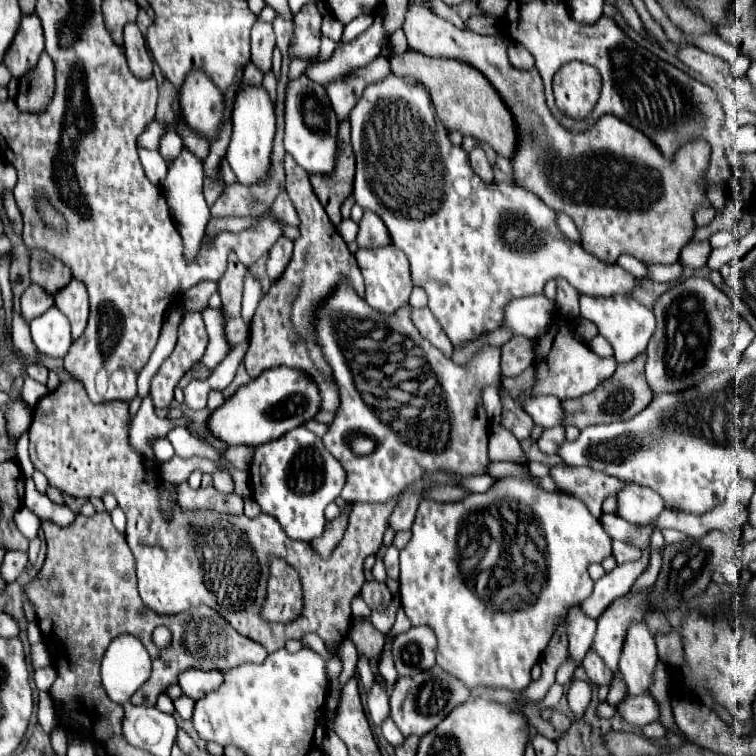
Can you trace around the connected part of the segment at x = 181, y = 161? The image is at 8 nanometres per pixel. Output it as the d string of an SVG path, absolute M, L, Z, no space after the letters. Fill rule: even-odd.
M182 146L182 152L174 158L174 162L168 168L168 176L164 180L164 192L166 200L170 204L174 224L182 236L184 242L184 258L190 262L200 250L204 228L206 228L206 200L202 194L202 176L204 176L204 160L200 160L196 154L192 154L186 146Z

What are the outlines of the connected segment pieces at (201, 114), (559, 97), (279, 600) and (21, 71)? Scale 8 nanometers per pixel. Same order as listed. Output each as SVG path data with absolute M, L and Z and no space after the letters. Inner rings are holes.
M194 68L180 86L178 102L184 122L206 136L208 142L214 142L224 122L224 92L200 68Z
M572 60L553 80L556 105L572 118L584 118L584 108L594 108L600 96L602 76L596 66Z
M274 558L270 568L268 596L262 608L262 616L268 622L290 622L302 610L300 578L292 566Z
M30 14L22 16L20 28L10 48L6 50L2 62L12 72L14 78L20 78L38 64L42 52L44 52L44 30L40 18L36 14Z

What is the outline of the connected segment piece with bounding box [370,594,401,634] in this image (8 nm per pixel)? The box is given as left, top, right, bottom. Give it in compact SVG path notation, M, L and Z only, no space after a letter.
M398 594L393 596L390 606L384 612L372 610L370 621L374 627L383 634L387 634L394 625L396 612L400 608L400 597Z

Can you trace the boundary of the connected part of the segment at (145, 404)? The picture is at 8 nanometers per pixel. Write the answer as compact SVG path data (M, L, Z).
M150 394L142 400L140 410L136 412L136 416L132 420L132 444L134 444L134 448L140 448L144 464L148 468L150 466L158 468L160 464L152 450L150 450L150 446L148 446L148 438L152 438L152 436L166 436L172 428L185 427L188 422L189 419L186 417L172 420L158 418L156 412L154 412L154 404L152 404Z

